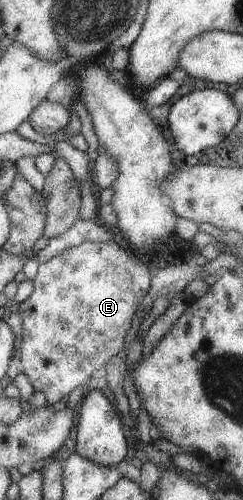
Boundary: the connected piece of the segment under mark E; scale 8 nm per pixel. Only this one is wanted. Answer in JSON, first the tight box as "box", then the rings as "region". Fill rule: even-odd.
{"box":[18,240,150,405],"region":[[[118,240],[84,241],[39,263],[33,284],[32,295],[18,304],[24,328],[20,339],[20,361],[22,372],[28,376],[36,393],[44,393],[47,403],[53,405],[83,386],[96,369],[104,367],[108,359],[124,347],[138,303],[142,303],[147,294],[140,287],[150,287],[150,271],[146,269],[146,263],[132,255],[132,248]]]}

